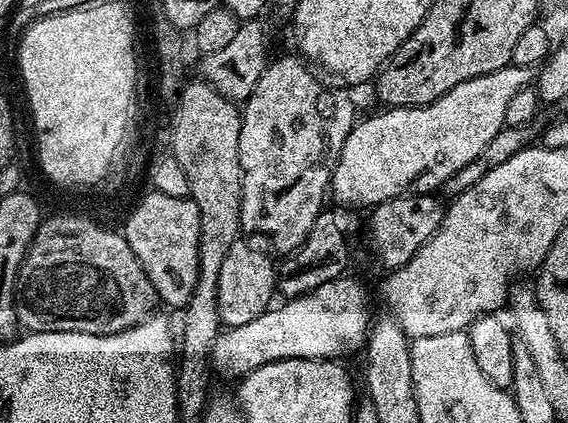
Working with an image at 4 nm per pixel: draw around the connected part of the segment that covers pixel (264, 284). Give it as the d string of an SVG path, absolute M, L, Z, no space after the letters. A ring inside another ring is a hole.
M240 238L233 246L229 246L229 254L221 261L221 274L217 274L217 314L220 325L227 328L245 326L245 322L253 322L268 308L272 307L271 295L277 292L277 264L274 264L265 253L251 244L246 244L246 239Z

